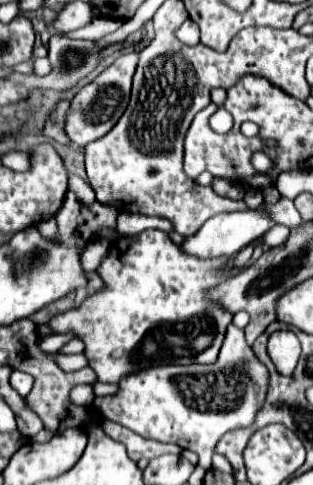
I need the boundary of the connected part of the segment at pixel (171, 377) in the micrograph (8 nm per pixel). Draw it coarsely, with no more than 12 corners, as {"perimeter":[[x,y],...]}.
{"perimeter":[[228,325],[212,365],[158,365],[96,397],[102,419],[212,465],[268,369]]}

